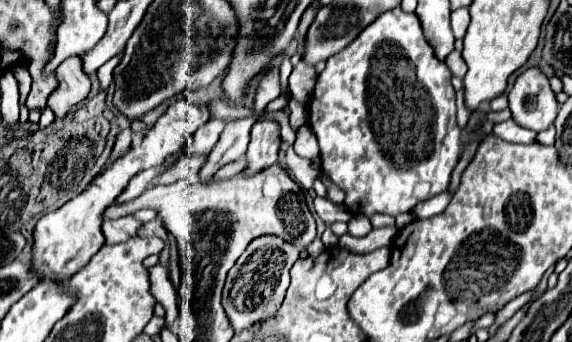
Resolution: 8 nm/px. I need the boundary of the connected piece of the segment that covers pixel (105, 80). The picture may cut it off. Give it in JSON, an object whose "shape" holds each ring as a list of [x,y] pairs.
{"shape":[[[114,55],[106,65],[98,69],[98,79],[100,79],[100,89],[106,89],[112,83],[112,69],[120,63],[120,55]]]}

